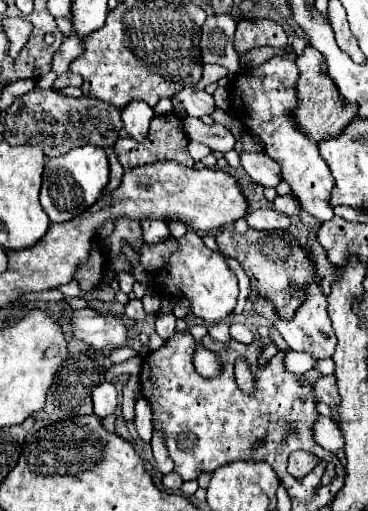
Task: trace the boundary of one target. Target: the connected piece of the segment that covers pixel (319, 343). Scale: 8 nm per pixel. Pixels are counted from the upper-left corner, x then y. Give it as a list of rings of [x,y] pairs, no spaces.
[[[318,279],[310,285],[308,293],[306,293],[306,301],[304,301],[304,305],[298,307],[294,319],[290,319],[290,321],[284,321],[282,317],[278,317],[278,313],[274,311],[274,305],[270,305],[270,301],[268,301],[266,297],[260,297],[260,295],[252,293],[252,295],[248,297],[248,301],[252,303],[252,311],[254,311],[256,315],[264,317],[270,325],[274,325],[274,327],[282,333],[284,341],[288,343],[288,347],[290,347],[292,351],[308,351],[308,353],[312,353],[316,359],[332,357],[332,353],[334,353],[334,345],[336,345],[336,337],[334,337],[334,331],[332,331],[330,317],[328,317],[328,313],[326,313],[328,301],[326,301],[326,297],[324,297],[322,291],[320,291]]]

